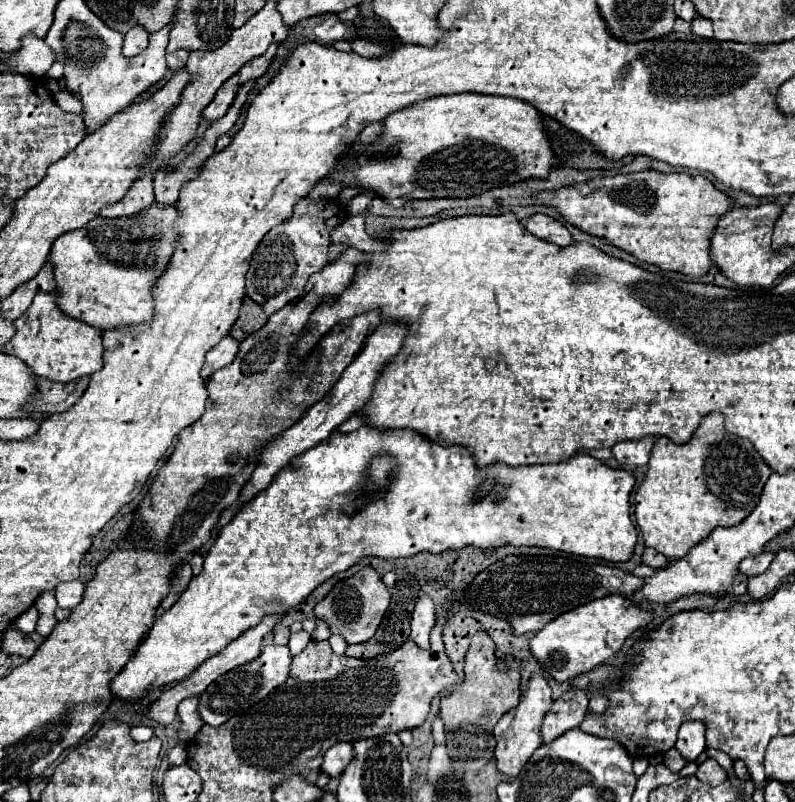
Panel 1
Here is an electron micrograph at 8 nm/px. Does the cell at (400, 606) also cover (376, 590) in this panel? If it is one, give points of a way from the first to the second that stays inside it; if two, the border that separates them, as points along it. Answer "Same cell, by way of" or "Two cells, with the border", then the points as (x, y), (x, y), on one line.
Two cells, with the border (348, 645), (367, 642), (374, 636), (376, 630), (381, 626), (384, 614), (388, 611), (388, 606), (391, 602), (391, 592), (389, 589)

